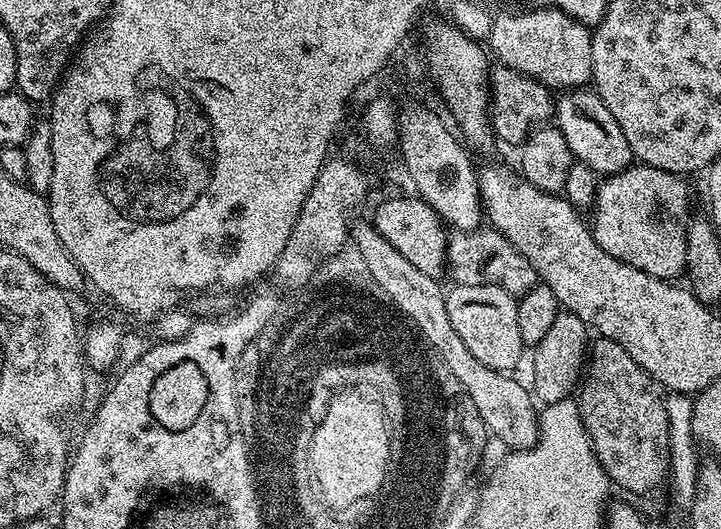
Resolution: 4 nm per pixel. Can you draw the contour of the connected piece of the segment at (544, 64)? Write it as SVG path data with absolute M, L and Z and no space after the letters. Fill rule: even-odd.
M533 8L528 12L504 12L497 15L492 22L492 29L486 38L487 47L491 55L496 56L501 65L513 68L522 74L532 76L538 82L542 82L550 90L571 90L583 88L592 78L592 32L589 25L579 24L574 18L570 18L562 10L557 8Z

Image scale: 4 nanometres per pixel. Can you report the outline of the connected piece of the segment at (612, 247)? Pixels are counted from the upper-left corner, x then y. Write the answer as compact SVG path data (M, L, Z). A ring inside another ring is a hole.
M642 163L626 167L613 176L603 177L594 193L594 207L591 209L590 231L594 242L598 242L606 254L614 254L614 258L654 278L675 281L676 275L685 271L687 228L690 221L688 184L684 180L687 179L683 175L651 168L649 164Z

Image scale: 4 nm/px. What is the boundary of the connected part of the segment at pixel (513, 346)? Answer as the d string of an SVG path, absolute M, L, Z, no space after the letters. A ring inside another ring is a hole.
M457 284L446 292L446 314L450 314L450 322L454 330L458 330L458 338L466 342L466 350L470 350L470 354L474 354L482 366L490 366L496 372L511 373L524 352L526 356L526 346L518 330L516 301L517 297L498 286Z

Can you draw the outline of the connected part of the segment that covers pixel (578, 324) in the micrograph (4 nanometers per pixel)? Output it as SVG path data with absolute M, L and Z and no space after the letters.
M561 311L554 318L553 325L532 352L532 384L533 397L541 404L569 399L579 387L586 364L587 349L590 342L590 330L580 318L572 312Z

